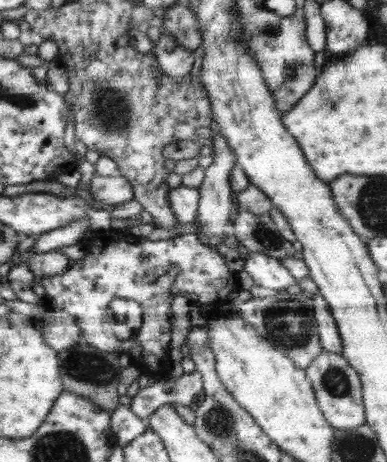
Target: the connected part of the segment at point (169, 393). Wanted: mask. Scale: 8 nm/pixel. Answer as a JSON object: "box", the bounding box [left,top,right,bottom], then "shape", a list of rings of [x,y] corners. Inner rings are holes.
{"box":[129,371,203,419],"shape":[[[198,371],[184,373],[178,379],[154,383],[146,388],[140,388],[131,399],[129,405],[136,417],[146,419],[154,413],[158,407],[170,403],[180,405],[192,405],[197,401],[197,396],[203,390],[203,380]]]}

